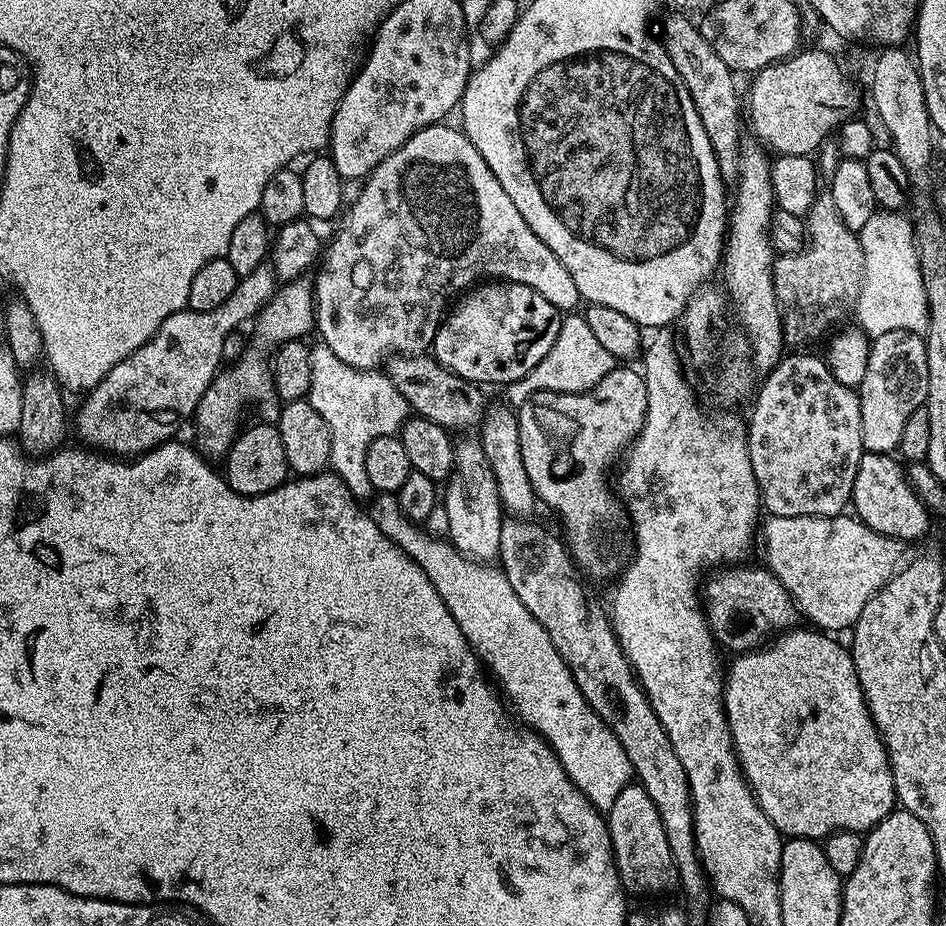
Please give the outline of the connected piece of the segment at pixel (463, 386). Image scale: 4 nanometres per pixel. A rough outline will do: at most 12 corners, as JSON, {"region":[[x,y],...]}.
{"region":[[431,354],[386,375],[417,416],[449,430],[483,421],[485,389]]}

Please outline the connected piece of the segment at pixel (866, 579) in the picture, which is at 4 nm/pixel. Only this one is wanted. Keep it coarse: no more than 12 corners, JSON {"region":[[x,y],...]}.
{"region":[[852,514],[762,524],[767,571],[829,634],[904,569]]}

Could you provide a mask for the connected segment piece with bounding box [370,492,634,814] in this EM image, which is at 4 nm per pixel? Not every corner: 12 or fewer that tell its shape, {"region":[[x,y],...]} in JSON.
{"region":[[402,512],[374,526],[418,562],[519,723],[609,813],[633,783],[504,569]]}

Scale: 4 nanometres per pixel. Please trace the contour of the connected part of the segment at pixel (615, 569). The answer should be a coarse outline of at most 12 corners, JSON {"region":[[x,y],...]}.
{"region":[[612,368],[589,392],[518,408],[537,501],[596,580],[632,558],[610,484],[642,430],[646,382]]}

